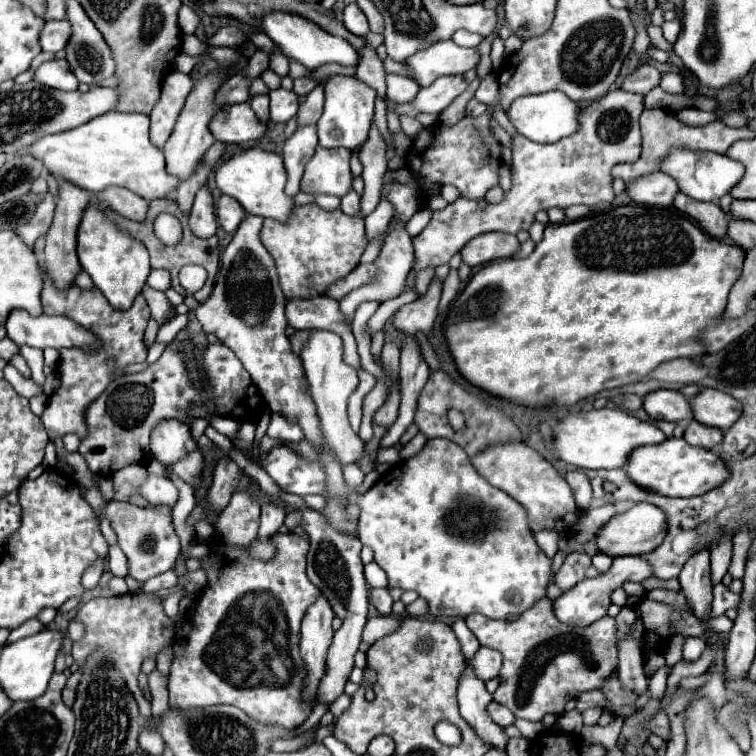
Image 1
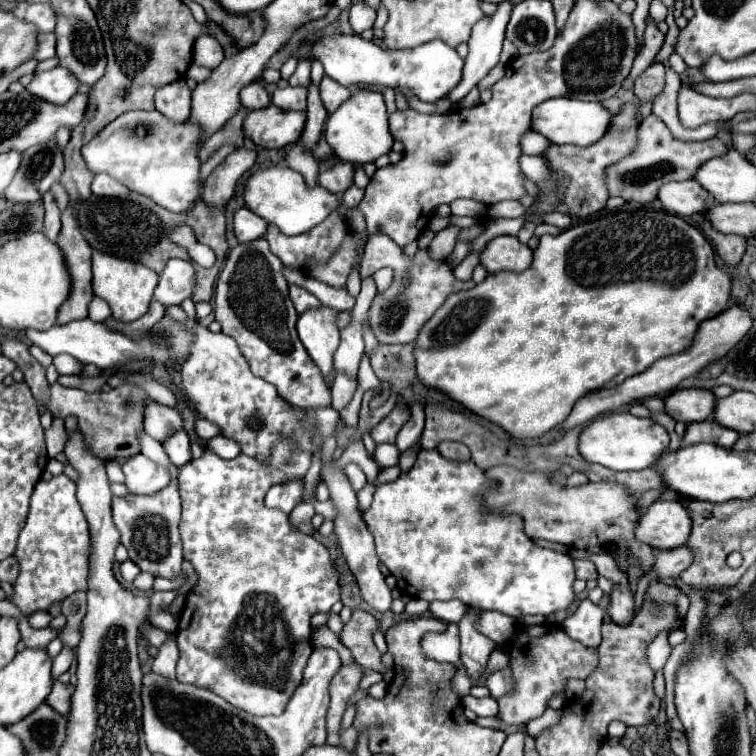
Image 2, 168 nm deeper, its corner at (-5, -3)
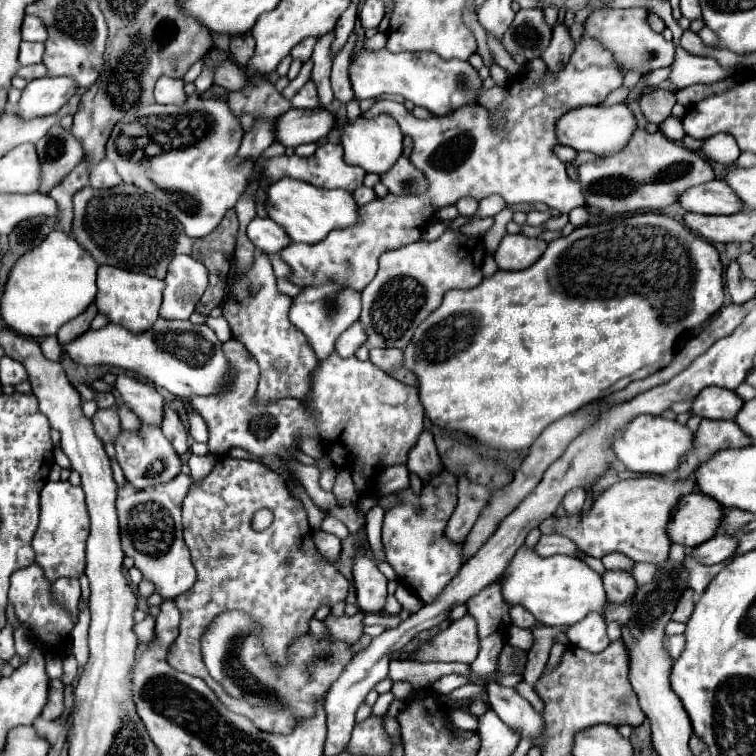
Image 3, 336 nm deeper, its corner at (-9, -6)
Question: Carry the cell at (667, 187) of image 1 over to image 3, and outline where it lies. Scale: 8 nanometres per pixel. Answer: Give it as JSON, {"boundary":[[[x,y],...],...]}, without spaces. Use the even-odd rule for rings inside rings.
{"boundary":[[[712,180],[690,188],[680,196],[680,204],[686,212],[698,214],[734,214],[746,210],[746,204],[742,204],[724,180]]]}

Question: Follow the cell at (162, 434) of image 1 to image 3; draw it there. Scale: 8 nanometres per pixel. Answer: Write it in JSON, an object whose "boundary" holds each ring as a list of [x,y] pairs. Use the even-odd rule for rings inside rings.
{"boundary":[[[118,374],[114,388],[120,392],[124,404],[134,410],[134,414],[144,422],[144,424],[160,424],[162,414],[164,414],[164,398],[148,384],[138,382],[132,376]]]}

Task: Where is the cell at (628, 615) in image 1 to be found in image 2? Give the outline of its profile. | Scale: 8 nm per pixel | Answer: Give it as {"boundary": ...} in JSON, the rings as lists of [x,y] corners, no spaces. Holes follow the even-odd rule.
{"boundary":[[[614,585],[614,591],[610,593],[610,601],[612,603],[608,607],[608,613],[614,619],[614,623],[620,625],[620,627],[630,625],[632,617],[634,617],[634,595],[632,595],[632,589]]]}

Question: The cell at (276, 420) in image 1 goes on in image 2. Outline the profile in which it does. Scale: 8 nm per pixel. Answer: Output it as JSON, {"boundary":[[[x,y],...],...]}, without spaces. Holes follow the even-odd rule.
{"boundary":[[[282,437],[272,449],[270,463],[246,455],[226,461],[206,449],[202,457],[184,465],[178,475],[184,559],[194,565],[198,583],[188,593],[184,611],[178,619],[180,627],[176,641],[180,659],[176,665],[176,679],[210,689],[230,705],[252,715],[280,715],[286,709],[294,689],[302,681],[302,671],[312,653],[310,619],[340,601],[338,575],[334,573],[326,547],[312,535],[294,531],[286,513],[264,505],[264,495],[272,483],[303,477],[310,469],[310,463],[310,451],[300,449],[292,437]]]}

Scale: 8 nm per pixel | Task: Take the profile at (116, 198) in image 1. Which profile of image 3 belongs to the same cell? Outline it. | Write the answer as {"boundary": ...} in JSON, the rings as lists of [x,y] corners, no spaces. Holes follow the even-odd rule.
{"boundary":[[[100,160],[96,166],[92,166],[90,170],[90,186],[94,188],[112,188],[116,184],[120,184],[122,178],[118,176],[114,164],[110,164],[110,160]],[[94,176],[94,180],[92,180]]]}

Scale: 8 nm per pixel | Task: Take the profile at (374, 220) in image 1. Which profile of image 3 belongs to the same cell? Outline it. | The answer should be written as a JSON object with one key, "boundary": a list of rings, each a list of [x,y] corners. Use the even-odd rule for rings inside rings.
{"boundary":[[[446,228],[438,240],[418,240],[398,250],[384,252],[380,256],[380,268],[374,280],[362,290],[362,314],[360,322],[372,348],[406,348],[418,324],[422,324],[442,302],[442,296],[452,288],[474,288],[482,282],[482,262],[486,256],[484,240],[480,236],[466,236],[460,228]]]}

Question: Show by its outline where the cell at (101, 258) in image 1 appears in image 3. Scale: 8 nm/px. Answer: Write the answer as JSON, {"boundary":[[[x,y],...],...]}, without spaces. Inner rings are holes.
{"boundary":[[[100,266],[96,306],[98,306],[98,312],[104,314],[110,322],[120,324],[128,328],[130,332],[138,334],[138,332],[144,332],[146,328],[152,328],[154,320],[158,320],[162,290],[164,290],[164,282],[158,278],[152,278],[146,274],[134,274],[122,268],[114,268],[114,266]]]}

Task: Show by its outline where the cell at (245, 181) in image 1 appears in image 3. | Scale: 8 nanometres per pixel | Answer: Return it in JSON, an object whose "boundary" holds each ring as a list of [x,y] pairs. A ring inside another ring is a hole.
{"boundary":[[[282,178],[270,186],[270,202],[266,210],[274,222],[286,228],[292,242],[316,244],[328,236],[334,228],[348,228],[358,224],[358,204],[346,190],[324,190],[304,180]]]}

